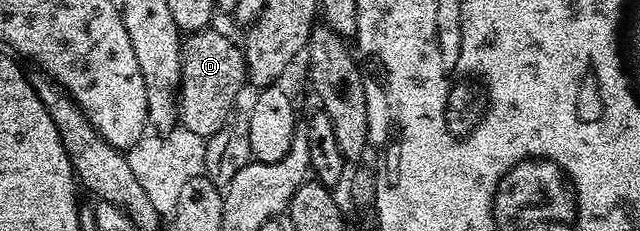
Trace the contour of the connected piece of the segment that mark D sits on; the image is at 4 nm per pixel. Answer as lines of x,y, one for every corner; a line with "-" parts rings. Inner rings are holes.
206,30
204,32
190,32
184,37
181,45
181,91
179,93
179,103
177,105
177,114
179,117
180,127
191,130
191,134
199,134
206,138
213,136
222,126
230,120
234,115
235,109
233,109
233,103
237,100
237,95
241,92
241,87
246,87
247,84
247,73
245,71
245,53
242,45
237,44
233,40
228,40
221,32
213,32
214,30

